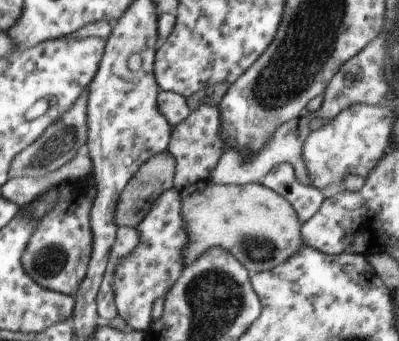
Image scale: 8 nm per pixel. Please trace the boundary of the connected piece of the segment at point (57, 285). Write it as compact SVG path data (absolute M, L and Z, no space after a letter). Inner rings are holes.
M82 178L71 183L63 181L46 191L57 191L59 199L51 211L39 218L21 256L22 266L34 282L45 289L73 297L84 280L93 253L90 214L96 192L90 188L86 180Z

